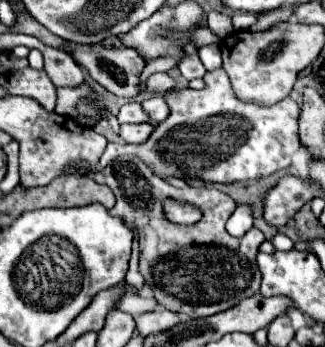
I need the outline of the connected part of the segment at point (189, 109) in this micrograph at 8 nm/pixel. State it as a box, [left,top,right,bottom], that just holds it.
[100,70,302,182]

